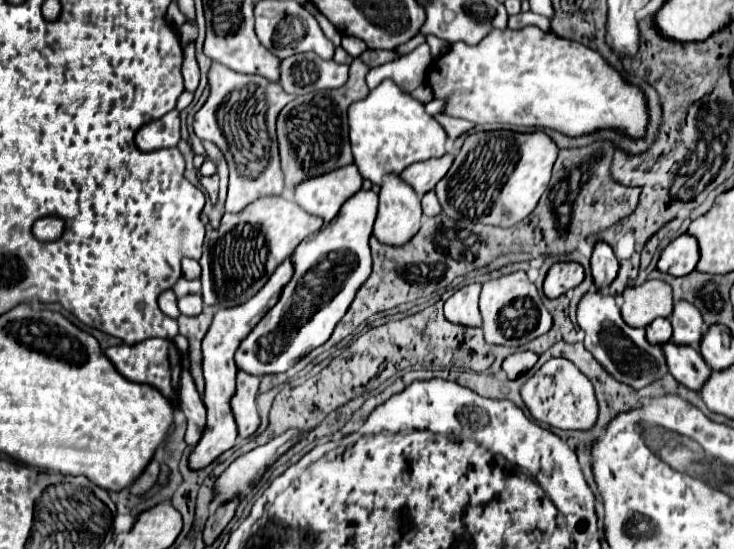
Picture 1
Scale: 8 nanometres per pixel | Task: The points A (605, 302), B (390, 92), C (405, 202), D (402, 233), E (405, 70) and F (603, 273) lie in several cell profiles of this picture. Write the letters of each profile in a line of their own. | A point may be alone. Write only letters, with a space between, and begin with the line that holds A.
A
B
C D
E
F

